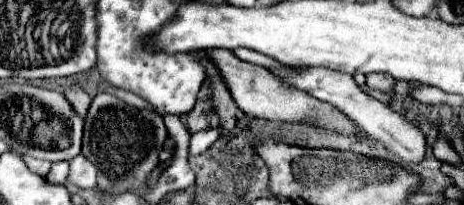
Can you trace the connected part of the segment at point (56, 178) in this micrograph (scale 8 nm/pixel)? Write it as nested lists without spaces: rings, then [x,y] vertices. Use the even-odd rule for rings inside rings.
[[[68,161],[52,163],[52,169],[46,177],[48,177],[48,183],[64,183],[68,177]]]

